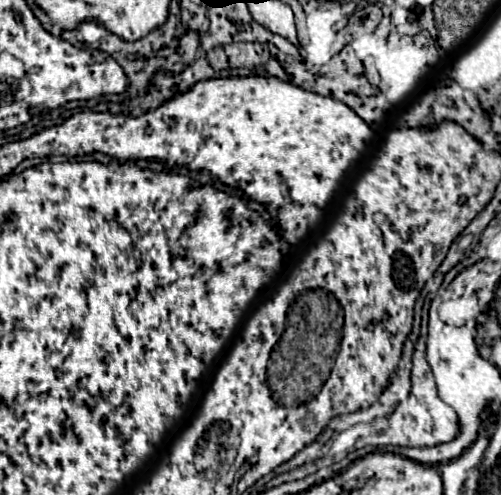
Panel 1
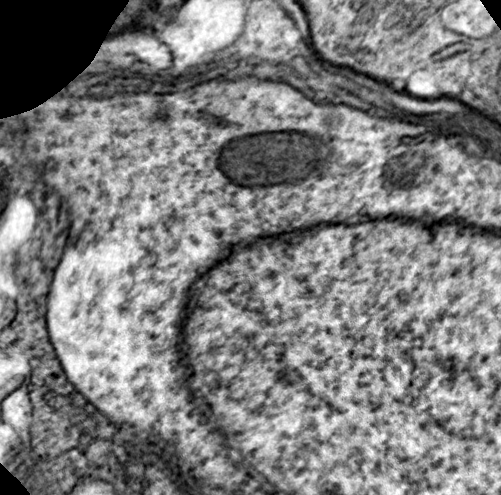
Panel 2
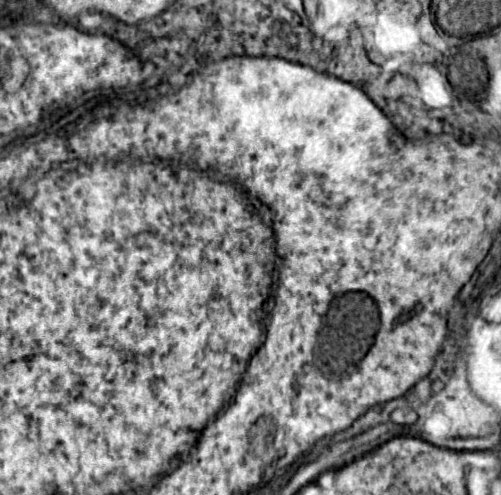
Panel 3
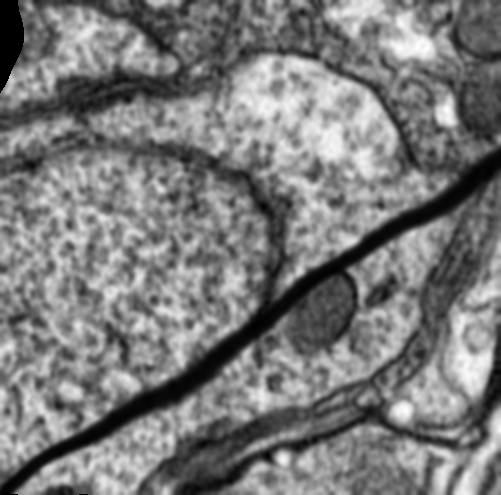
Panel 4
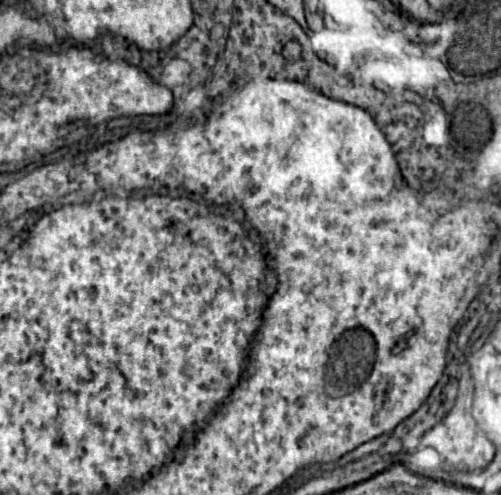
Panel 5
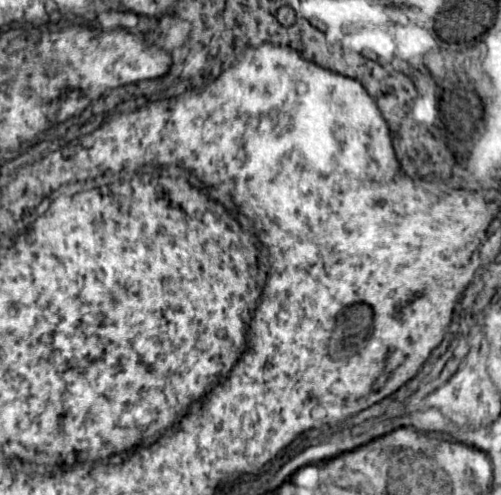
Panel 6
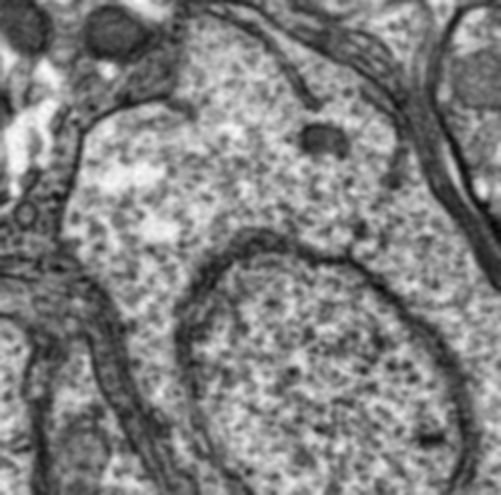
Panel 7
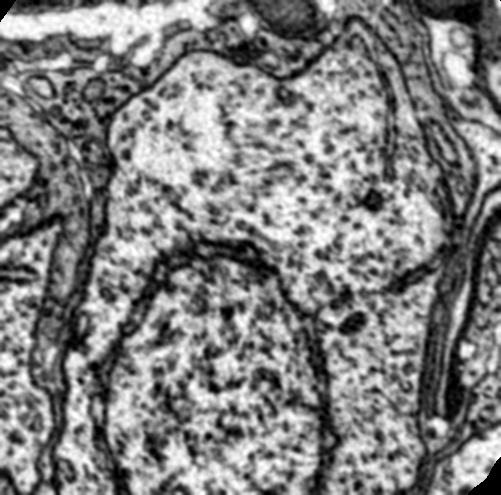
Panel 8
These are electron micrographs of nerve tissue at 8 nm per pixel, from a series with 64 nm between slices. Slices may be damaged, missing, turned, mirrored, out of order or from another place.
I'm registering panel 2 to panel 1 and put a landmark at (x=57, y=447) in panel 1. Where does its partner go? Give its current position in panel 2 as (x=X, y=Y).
(x=472, y=371)

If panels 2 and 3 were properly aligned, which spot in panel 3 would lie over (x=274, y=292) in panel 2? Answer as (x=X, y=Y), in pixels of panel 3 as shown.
(x=230, y=266)

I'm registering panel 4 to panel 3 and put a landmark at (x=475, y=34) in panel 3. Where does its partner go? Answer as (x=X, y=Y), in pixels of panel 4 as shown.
(x=495, y=54)

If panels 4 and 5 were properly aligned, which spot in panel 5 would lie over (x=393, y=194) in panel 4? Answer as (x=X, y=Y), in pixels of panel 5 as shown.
(x=385, y=212)

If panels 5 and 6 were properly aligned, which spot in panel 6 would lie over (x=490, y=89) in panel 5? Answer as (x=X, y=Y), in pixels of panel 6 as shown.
(x=476, y=57)

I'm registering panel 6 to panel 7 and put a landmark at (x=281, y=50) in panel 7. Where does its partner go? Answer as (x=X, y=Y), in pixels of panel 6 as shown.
(x=453, y=278)

